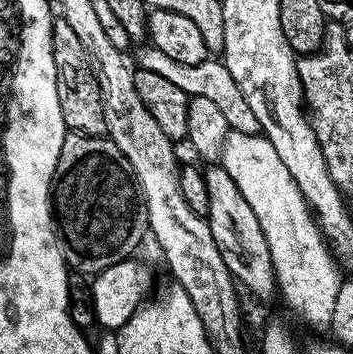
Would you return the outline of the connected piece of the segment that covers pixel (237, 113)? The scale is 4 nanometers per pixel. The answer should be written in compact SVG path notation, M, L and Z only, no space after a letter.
M150 43L140 46L136 51L135 64L144 71L161 74L168 81L174 83L178 88L191 96L202 96L209 98L218 109L225 114L229 128L236 132L250 133L257 135L261 132L260 119L249 109L245 97L242 96L242 91L239 89L237 82L230 76L229 70L226 69L221 60L209 57L198 65L182 65L178 61L173 61L167 57L166 53L162 53L157 47L153 47Z

